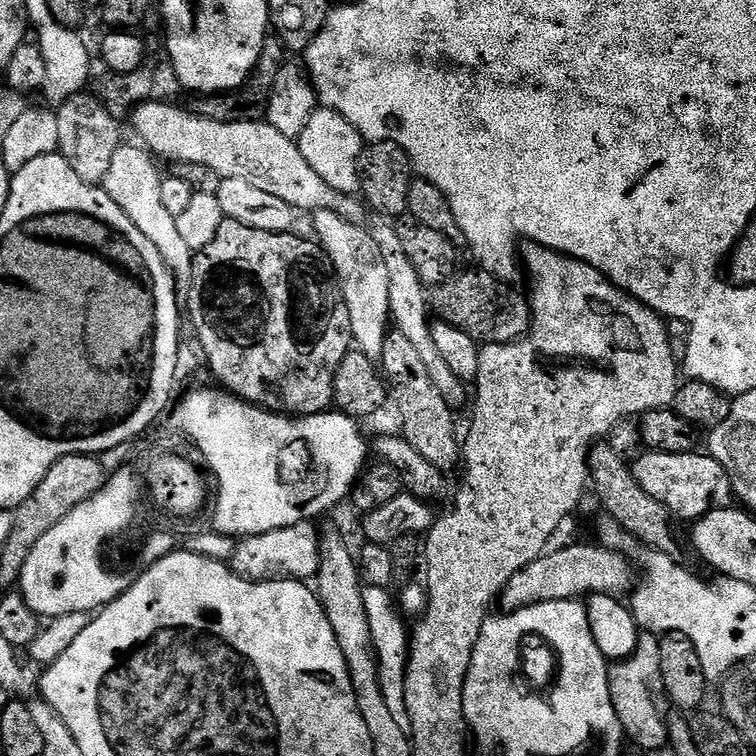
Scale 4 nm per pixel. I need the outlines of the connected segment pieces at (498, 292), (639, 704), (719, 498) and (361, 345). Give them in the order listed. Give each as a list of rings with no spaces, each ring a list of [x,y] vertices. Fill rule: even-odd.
[[[475,270],[476,272],[464,272],[447,280],[439,285],[431,293],[430,304],[434,309],[435,315],[444,320],[450,326],[470,334],[476,343],[483,346],[486,344],[514,344],[517,340],[526,336],[530,330],[530,305],[523,295],[519,296],[516,292],[511,292],[507,283],[501,282],[489,272]]]
[[[643,631],[636,643],[636,650],[632,656],[611,665],[608,671],[608,685],[610,686],[611,701],[614,703],[615,713],[622,722],[625,735],[634,740],[646,750],[658,750],[667,747],[668,731],[665,717],[661,717],[655,702],[652,700],[653,684],[661,674],[661,646],[657,633]]]
[[[697,450],[686,454],[666,454],[665,452],[641,451],[636,461],[631,461],[630,467],[638,486],[654,498],[654,502],[662,502],[677,521],[701,520],[719,508],[731,508],[734,504],[732,483],[722,470],[722,466],[710,454]]]
[[[317,212],[311,217],[311,220],[313,226],[316,227],[316,233],[314,233],[315,239],[318,241],[320,247],[324,249],[324,255],[334,273],[335,279],[340,285],[341,292],[344,294],[344,301],[346,302],[346,306],[350,310],[350,326],[352,327],[352,338],[355,347],[359,349],[359,351],[365,352],[365,354],[369,356],[370,359],[379,361],[382,350],[384,349],[384,343],[386,342],[386,338],[388,337],[388,333],[390,331],[390,317],[392,314],[392,311],[390,310],[390,282],[388,281],[388,275],[386,274],[386,264],[382,258],[382,254],[378,250],[378,246],[374,242],[374,238],[370,234],[367,227],[361,226],[360,224],[352,224],[346,218],[342,218],[333,212]]]

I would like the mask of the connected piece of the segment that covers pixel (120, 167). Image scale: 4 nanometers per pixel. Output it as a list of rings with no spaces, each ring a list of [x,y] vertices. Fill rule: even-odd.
[[[121,146],[117,150],[102,187],[110,194],[110,198],[114,198],[114,202],[118,202],[126,218],[130,218],[130,222],[134,222],[134,226],[138,226],[138,230],[142,230],[142,234],[146,234],[146,238],[154,242],[158,254],[162,254],[166,266],[171,270],[176,284],[187,286],[192,281],[194,254],[178,234],[176,216],[167,212],[166,205],[162,202],[162,172],[156,169],[157,161],[143,147],[135,147]]]

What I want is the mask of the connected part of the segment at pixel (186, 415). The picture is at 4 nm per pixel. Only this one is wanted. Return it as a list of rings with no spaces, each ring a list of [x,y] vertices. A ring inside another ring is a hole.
[[[200,388],[197,392],[190,393],[180,405],[177,403],[170,412],[174,422],[178,422],[187,432],[192,432],[196,440],[200,440],[200,448],[208,452],[208,460],[216,464],[216,472],[220,472],[220,480],[224,480],[224,500],[214,502],[214,528],[217,533],[243,538],[266,534],[270,530],[282,530],[305,519],[304,508],[311,504],[316,504],[320,512],[328,512],[335,504],[351,497],[356,481],[366,467],[368,452],[370,456],[369,441],[368,444],[364,441],[364,436],[360,433],[361,425],[353,417],[346,416],[339,410],[329,410],[319,412],[316,416],[293,418],[287,414],[257,408],[227,391],[219,391]]]

